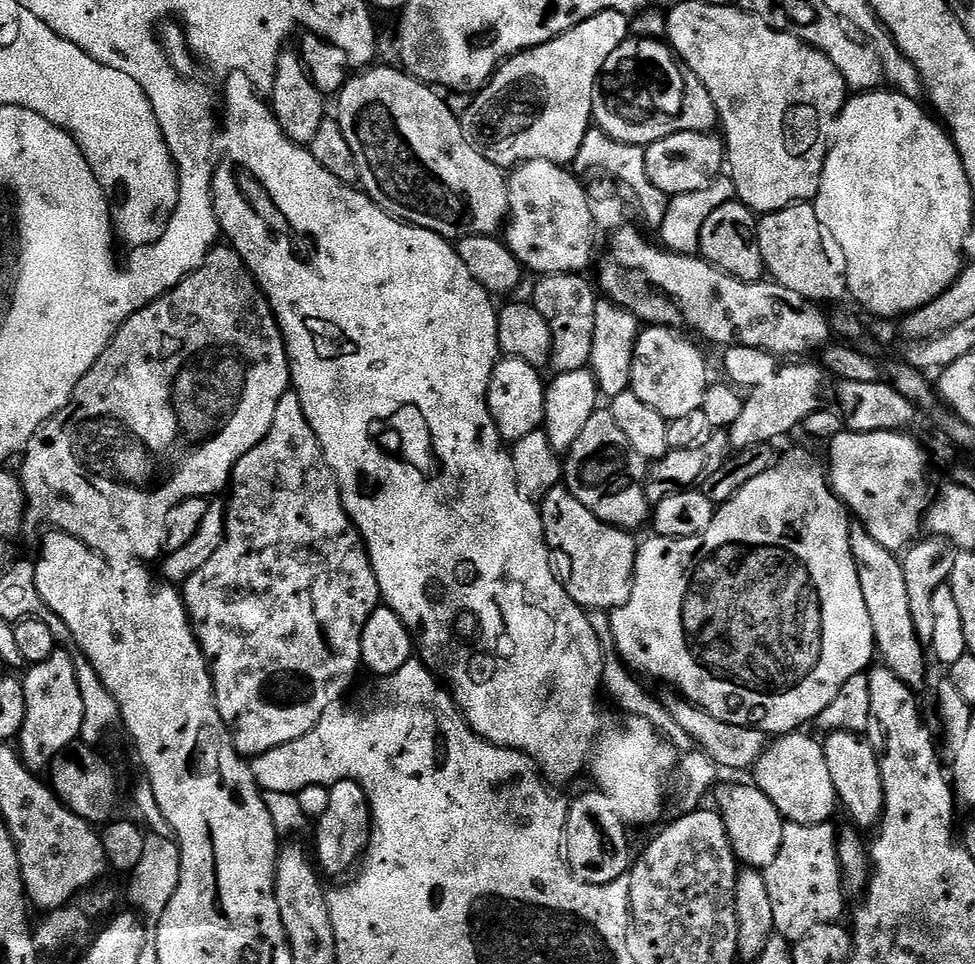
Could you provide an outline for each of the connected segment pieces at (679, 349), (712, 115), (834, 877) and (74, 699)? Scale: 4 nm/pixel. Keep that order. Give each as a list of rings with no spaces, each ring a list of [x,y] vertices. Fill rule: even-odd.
[[[648,326],[641,331],[634,348],[630,378],[630,390],[669,422],[703,408],[710,383],[708,364],[703,354],[686,337],[679,336],[676,330],[659,326]]]
[[[629,38],[622,42],[622,46],[618,46],[618,50],[614,50],[614,54],[610,54],[610,58],[606,62],[604,71],[600,74],[596,96],[592,100],[592,115],[594,117],[595,127],[600,128],[606,135],[609,135],[610,138],[616,139],[620,143],[641,146],[653,144],[662,138],[666,138],[670,134],[678,134],[679,132],[712,132],[718,124],[716,107],[710,98],[710,94],[706,90],[706,86],[702,86],[702,82],[698,82],[698,78],[694,73],[685,69],[676,53],[673,52],[671,47],[660,38]]]
[[[785,823],[782,846],[778,858],[763,869],[766,891],[774,909],[775,935],[783,936],[789,942],[802,939],[814,926],[839,921],[844,912],[844,892],[840,889],[842,873],[840,859],[836,853],[837,829],[815,824]]]
[[[57,650],[46,662],[33,664],[23,673],[26,722],[18,737],[18,751],[24,763],[33,770],[47,769],[64,749],[80,740],[84,707],[82,690],[78,690],[77,667],[77,661],[72,661],[68,650]]]

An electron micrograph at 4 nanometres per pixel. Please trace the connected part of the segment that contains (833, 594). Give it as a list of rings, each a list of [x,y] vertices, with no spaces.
[[[796,448],[793,452],[786,453],[785,456],[783,453],[771,468],[767,468],[765,472],[758,474],[758,478],[750,478],[750,482],[746,482],[746,486],[742,486],[742,490],[738,490],[738,494],[734,494],[734,498],[730,498],[726,503],[719,505],[716,516],[710,522],[710,526],[706,526],[706,530],[702,534],[698,534],[694,538],[678,538],[677,540],[653,535],[652,540],[646,541],[645,544],[643,541],[639,545],[636,554],[636,573],[634,574],[630,598],[622,607],[615,609],[611,613],[611,643],[616,645],[621,660],[632,669],[633,673],[641,674],[640,672],[645,672],[646,675],[653,676],[656,680],[661,680],[664,686],[679,692],[691,704],[697,704],[699,708],[705,708],[710,714],[714,714],[714,718],[718,718],[730,726],[756,728],[759,732],[765,734],[787,734],[803,729],[805,727],[803,724],[811,725],[820,717],[822,710],[826,710],[826,706],[830,706],[830,702],[834,702],[834,698],[838,698],[838,690],[842,690],[842,686],[846,686],[846,682],[850,682],[850,678],[854,678],[854,674],[869,671],[870,665],[873,663],[873,661],[871,662],[872,656],[874,660],[877,655],[874,626],[870,626],[870,613],[866,611],[866,598],[862,598],[862,585],[858,582],[858,570],[854,566],[854,554],[850,550],[850,523],[848,524],[848,520],[850,521],[850,513],[844,501],[833,492],[829,477],[826,475],[825,465],[821,461],[819,464],[804,448]]]

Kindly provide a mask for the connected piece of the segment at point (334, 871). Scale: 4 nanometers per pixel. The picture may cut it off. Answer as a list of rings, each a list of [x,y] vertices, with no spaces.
[[[343,780],[331,785],[328,788],[328,793],[330,794],[330,802],[326,805],[326,814],[322,814],[322,818],[315,821],[314,824],[314,828],[316,828],[316,852],[314,848],[314,856],[319,867],[325,873],[328,871],[332,876],[340,876],[343,872],[350,871],[352,867],[353,871],[361,863],[364,853],[368,851],[368,839],[372,837],[372,808],[368,804],[364,788],[358,786],[358,782],[353,780]]]

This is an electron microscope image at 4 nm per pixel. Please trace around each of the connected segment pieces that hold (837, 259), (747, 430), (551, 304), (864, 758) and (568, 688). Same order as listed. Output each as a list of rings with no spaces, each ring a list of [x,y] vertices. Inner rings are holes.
[[[811,203],[792,204],[777,212],[761,215],[758,220],[758,246],[762,250],[767,275],[775,283],[786,286],[786,290],[794,290],[794,294],[802,294],[802,298],[813,302],[840,300],[848,296],[846,258],[839,250],[830,247]]]
[[[788,362],[780,366],[774,378],[747,393],[742,415],[730,429],[732,447],[736,450],[753,448],[759,444],[772,444],[779,436],[801,427],[809,416],[821,407],[820,395],[824,392],[826,372],[819,363]]]
[[[567,272],[553,276],[541,276],[535,282],[536,289],[530,296],[530,303],[546,318],[550,326],[550,338],[554,338],[551,367],[556,372],[582,370],[592,363],[594,346],[594,310],[598,299],[598,288],[588,281],[584,274]]]
[[[830,732],[823,741],[826,766],[834,782],[839,807],[848,811],[848,816],[857,829],[875,829],[884,817],[884,787],[878,758],[871,744],[863,735],[854,732]]]
[[[243,70],[229,71],[227,76],[228,81],[224,84],[224,120],[222,116],[222,152],[224,148],[224,157],[221,160],[219,157],[212,173],[212,205],[220,223],[223,239],[230,242],[230,247],[240,255],[242,262],[246,262],[246,266],[252,272],[252,277],[260,283],[260,288],[264,291],[264,297],[270,302],[272,313],[276,316],[276,321],[280,323],[280,332],[284,335],[284,345],[288,348],[288,364],[292,368],[291,387],[298,394],[298,398],[302,402],[302,410],[306,414],[306,422],[310,422],[310,426],[322,446],[324,457],[330,466],[330,470],[336,475],[336,481],[340,487],[340,497],[344,503],[346,514],[356,523],[356,528],[361,536],[364,537],[364,547],[368,550],[368,557],[380,587],[381,601],[390,610],[394,610],[394,614],[398,614],[398,618],[402,618],[402,622],[408,627],[408,632],[411,634],[415,647],[418,649],[419,659],[423,660],[429,668],[439,670],[442,676],[442,671],[444,671],[445,677],[443,676],[443,679],[451,691],[453,700],[455,700],[456,705],[460,707],[461,712],[467,718],[468,725],[483,740],[489,740],[491,744],[497,744],[503,748],[513,748],[519,752],[525,752],[529,758],[536,761],[537,765],[542,769],[543,775],[549,781],[572,780],[575,776],[580,776],[584,771],[588,771],[596,779],[595,787],[603,792],[606,798],[610,798],[614,810],[624,819],[625,825],[633,826],[632,824],[654,823],[664,812],[664,780],[670,779],[671,781],[673,779],[674,773],[677,771],[678,753],[656,731],[656,728],[650,722],[643,720],[642,717],[625,715],[623,717],[623,724],[622,721],[615,720],[612,716],[607,716],[600,709],[599,702],[596,701],[599,696],[602,696],[602,685],[604,683],[604,644],[602,639],[600,640],[599,634],[596,633],[595,626],[588,621],[589,613],[581,608],[578,602],[574,602],[574,598],[570,598],[570,594],[565,590],[564,585],[560,583],[560,577],[556,575],[556,569],[552,562],[552,553],[548,551],[548,543],[544,537],[544,523],[540,517],[539,507],[518,490],[511,451],[506,447],[505,441],[501,440],[500,431],[496,429],[496,423],[488,409],[490,378],[492,377],[492,371],[496,368],[496,361],[501,355],[500,343],[498,342],[498,322],[496,321],[498,308],[497,305],[492,305],[494,303],[493,297],[477,282],[474,274],[470,274],[470,270],[466,270],[466,262],[462,262],[462,258],[456,253],[455,247],[449,241],[430,230],[416,228],[412,224],[406,224],[403,220],[396,219],[389,212],[377,206],[370,199],[367,192],[359,187],[343,184],[341,180],[334,178],[334,174],[330,174],[330,170],[318,166],[318,162],[313,158],[311,151],[307,147],[295,144],[294,141],[289,140],[288,135],[282,130],[282,126],[278,126],[276,115],[272,113],[269,101],[265,97],[264,100],[260,97],[263,95],[261,95],[256,85],[252,83],[252,79]]]

